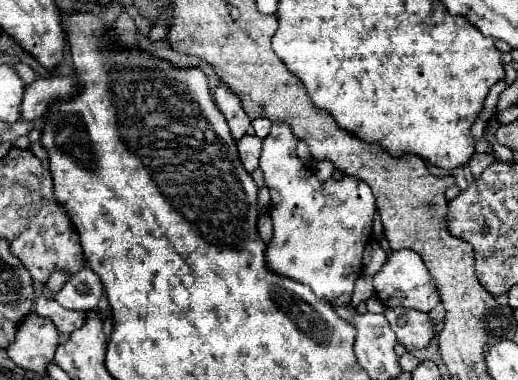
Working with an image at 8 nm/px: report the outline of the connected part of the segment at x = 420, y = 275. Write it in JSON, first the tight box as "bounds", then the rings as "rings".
{"bounds":[374,250,440,312],"rings":[[[414,250],[390,252],[390,256],[388,256],[386,264],[382,266],[382,270],[378,274],[374,274],[374,288],[376,288],[378,298],[388,308],[404,306],[404,308],[420,310],[420,312],[430,312],[432,308],[436,308],[440,304],[440,296],[436,292],[436,284],[430,278],[430,272],[424,266],[422,258]]]}

